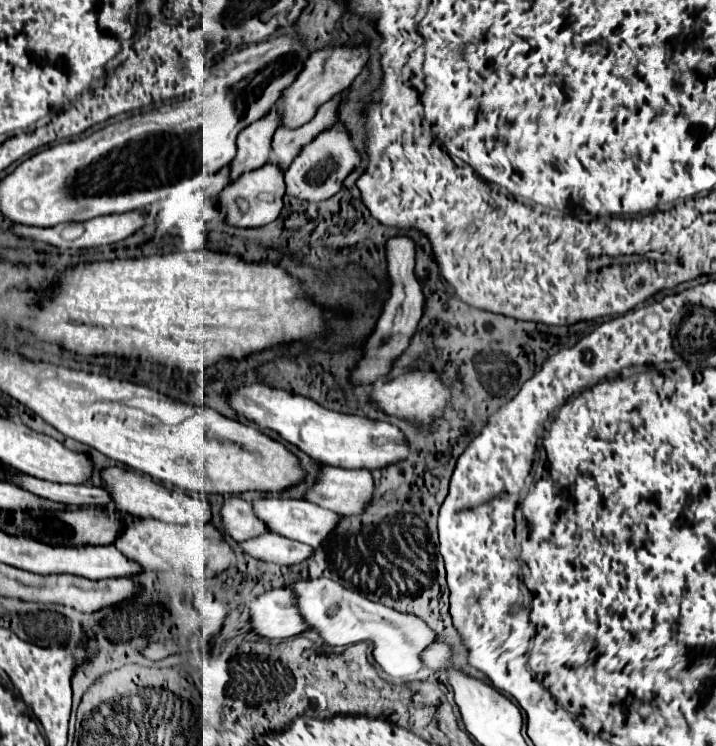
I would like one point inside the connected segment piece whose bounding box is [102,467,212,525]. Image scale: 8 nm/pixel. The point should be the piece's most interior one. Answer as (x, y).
(138, 495)

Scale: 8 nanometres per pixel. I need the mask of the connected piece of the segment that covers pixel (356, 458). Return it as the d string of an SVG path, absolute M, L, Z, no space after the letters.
M244 385L226 395L230 405L244 417L256 421L260 427L274 429L286 441L300 447L312 459L324 465L338 465L342 469L384 469L410 459L412 447L404 433L386 421L372 421L358 415L342 415L328 411L308 397L292 395L288 391L266 385Z

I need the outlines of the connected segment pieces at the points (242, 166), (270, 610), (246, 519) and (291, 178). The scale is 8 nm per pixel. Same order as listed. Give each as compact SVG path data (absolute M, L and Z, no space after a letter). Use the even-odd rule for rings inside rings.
M270 111L258 123L248 125L238 135L238 153L230 163L232 179L240 177L244 171L258 169L260 165L270 161L272 135L280 125L282 125L282 113Z
M272 589L260 595L252 607L254 631L268 639L290 639L312 629L298 613L298 599L290 589Z
M228 497L222 507L224 529L236 541L248 541L248 537L258 537L258 533L266 533L266 523L254 513L252 505L242 497Z
M338 123L324 133L320 133L310 145L302 149L302 153L292 161L286 171L286 193L308 199L308 201L322 201L332 197L332 179L346 179L348 171L354 171L360 165L362 157L360 151L350 141L348 127Z

